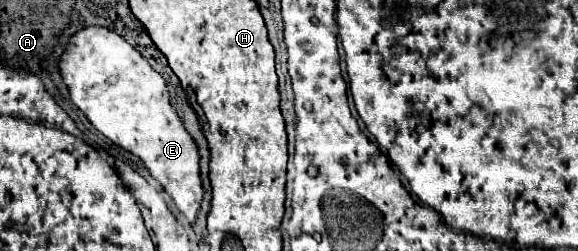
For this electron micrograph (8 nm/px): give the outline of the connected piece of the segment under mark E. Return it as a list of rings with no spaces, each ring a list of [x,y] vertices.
[[[85,27],[71,37],[71,45],[61,57],[61,75],[71,91],[71,101],[87,115],[93,127],[115,145],[137,155],[151,177],[171,195],[187,221],[195,223],[205,193],[199,171],[199,149],[185,125],[181,125],[161,73],[115,31]]]

